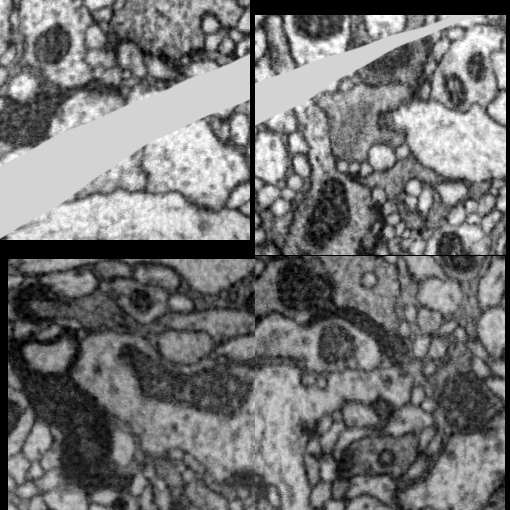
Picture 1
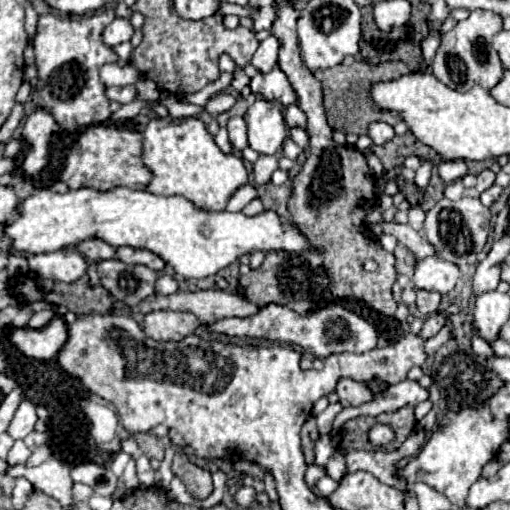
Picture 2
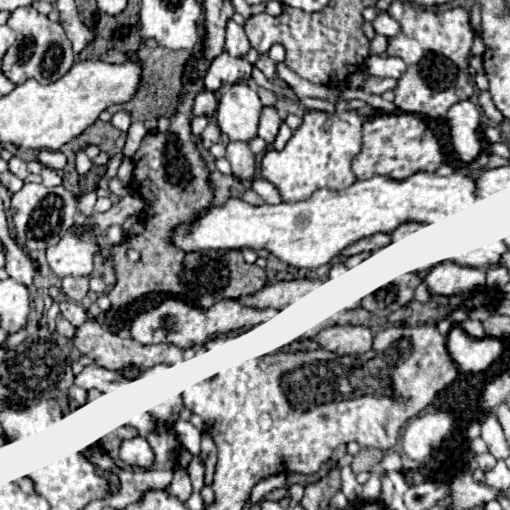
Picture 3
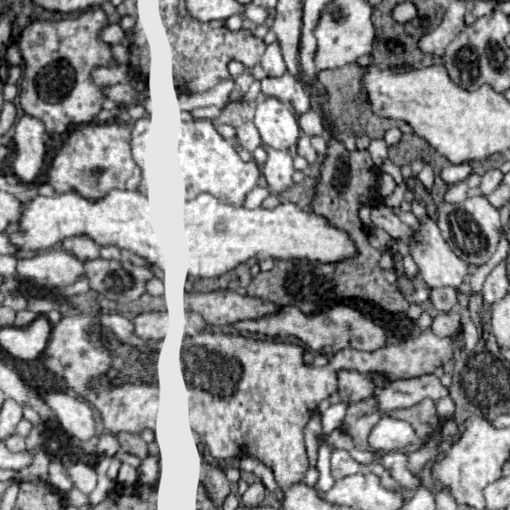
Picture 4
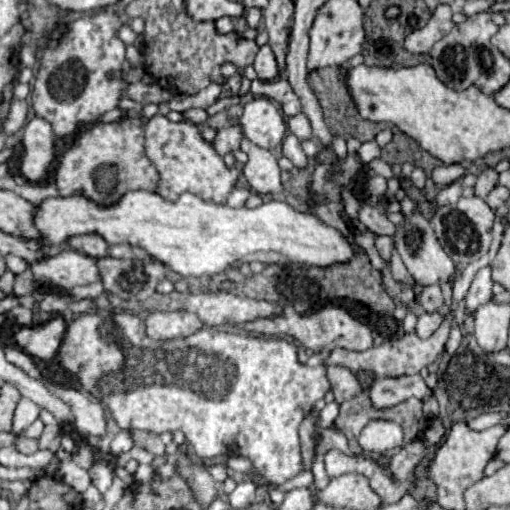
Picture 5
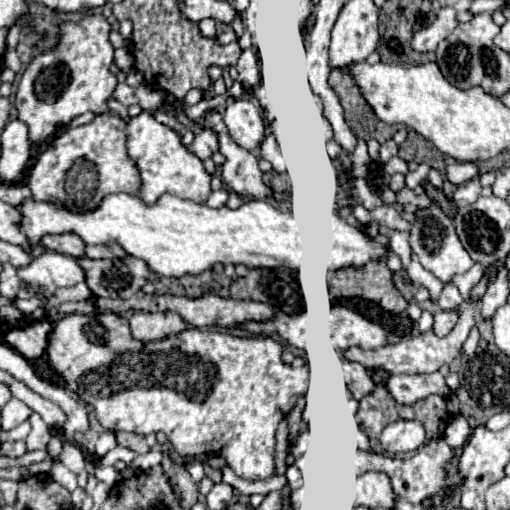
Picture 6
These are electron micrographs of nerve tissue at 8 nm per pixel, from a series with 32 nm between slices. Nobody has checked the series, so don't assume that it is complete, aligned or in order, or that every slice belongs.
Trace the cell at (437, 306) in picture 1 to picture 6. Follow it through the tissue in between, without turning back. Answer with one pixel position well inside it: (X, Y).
(434, 238)

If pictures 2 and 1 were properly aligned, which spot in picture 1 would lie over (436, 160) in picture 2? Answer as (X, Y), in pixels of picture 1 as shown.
(436, 184)

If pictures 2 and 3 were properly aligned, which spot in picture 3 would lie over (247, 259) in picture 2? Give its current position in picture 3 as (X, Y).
(259, 252)

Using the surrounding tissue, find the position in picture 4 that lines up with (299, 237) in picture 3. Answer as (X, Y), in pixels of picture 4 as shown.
(220, 245)

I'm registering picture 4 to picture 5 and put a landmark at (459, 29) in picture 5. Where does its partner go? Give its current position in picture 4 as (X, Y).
(473, 29)

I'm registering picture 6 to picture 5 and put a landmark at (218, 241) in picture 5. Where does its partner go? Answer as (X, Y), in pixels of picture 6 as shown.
(199, 242)

